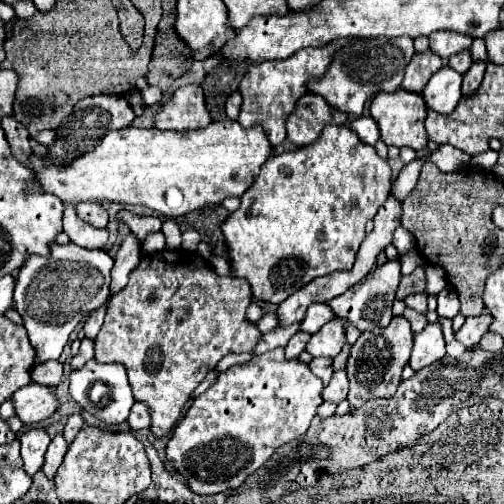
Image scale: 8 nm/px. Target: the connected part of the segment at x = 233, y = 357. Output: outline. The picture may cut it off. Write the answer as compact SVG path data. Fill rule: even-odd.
M229 354L229 356L225 356L219 364L217 364L217 370L229 370L229 368L233 368L233 366L239 366L239 364L247 364L247 362L251 362L253 360L253 354Z

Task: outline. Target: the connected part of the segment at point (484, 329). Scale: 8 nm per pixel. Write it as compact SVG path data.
M481 314L481 316L473 316L467 318L463 328L455 334L457 340L465 346L465 348L475 348L479 344L479 340L483 338L483 334L489 332L489 324L493 322L491 314Z

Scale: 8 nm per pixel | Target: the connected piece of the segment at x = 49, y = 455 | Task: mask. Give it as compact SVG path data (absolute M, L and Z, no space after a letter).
M59 434L59 436L55 436L55 438L51 440L51 444L49 444L47 452L45 452L43 472L45 472L45 476L47 476L49 480L53 480L53 476L55 476L55 472L57 472L57 468L59 468L59 466L61 466L61 462L63 462L65 452L67 452L67 442L65 442L65 440L63 440L63 436Z

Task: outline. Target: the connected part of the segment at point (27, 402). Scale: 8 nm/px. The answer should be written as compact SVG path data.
M41 384L23 386L11 396L11 402L15 406L15 414L23 424L35 424L43 418L49 418L59 404L55 392Z

